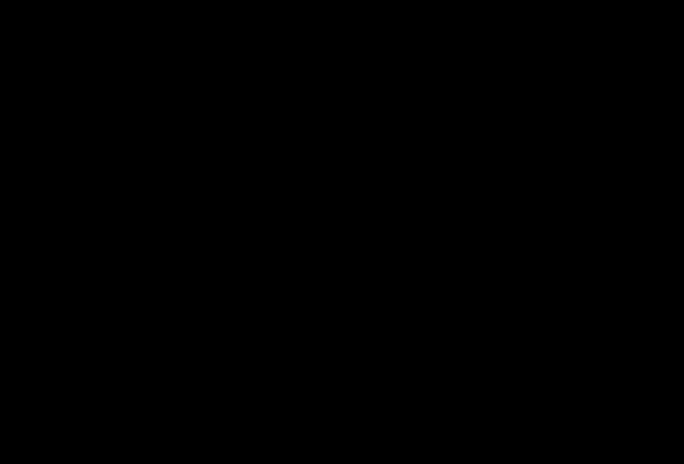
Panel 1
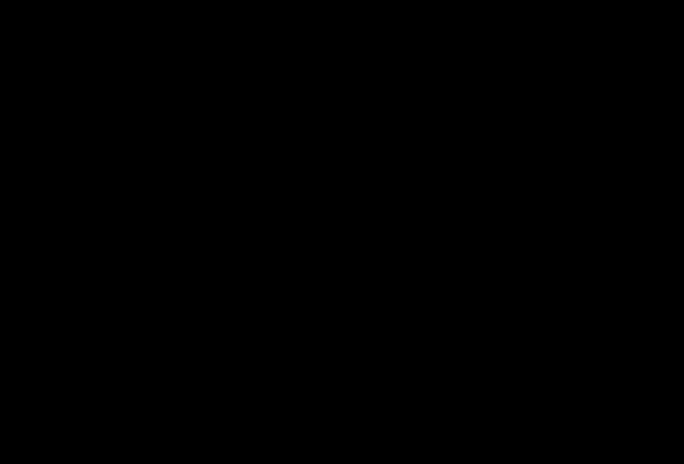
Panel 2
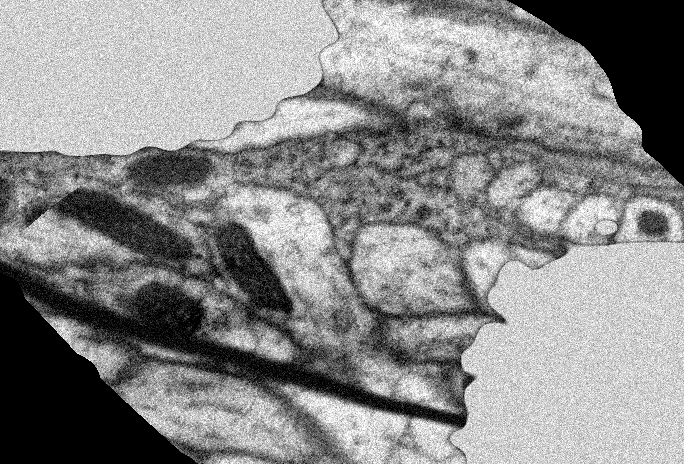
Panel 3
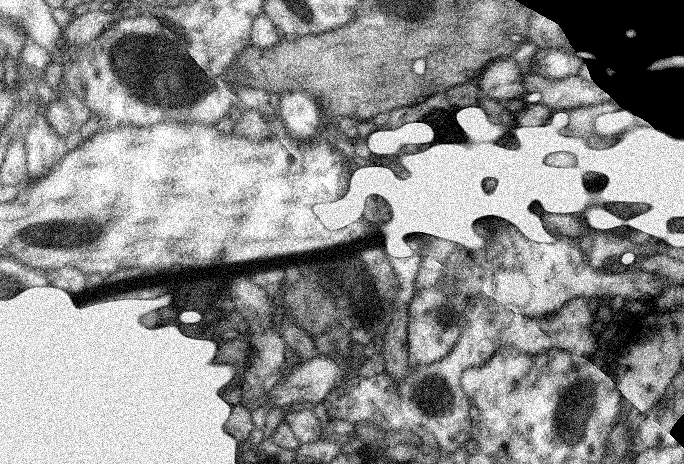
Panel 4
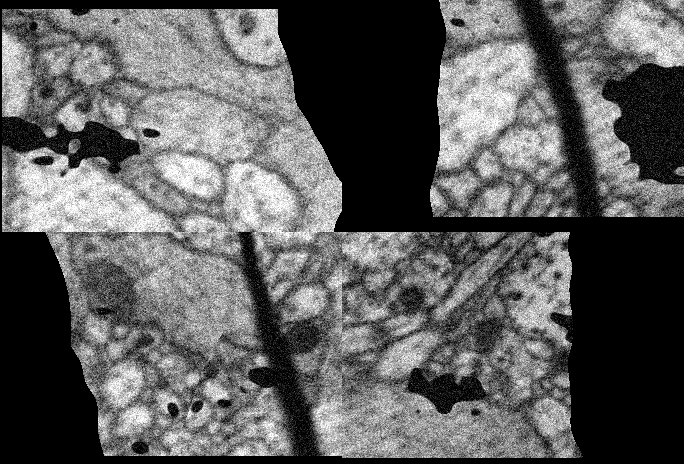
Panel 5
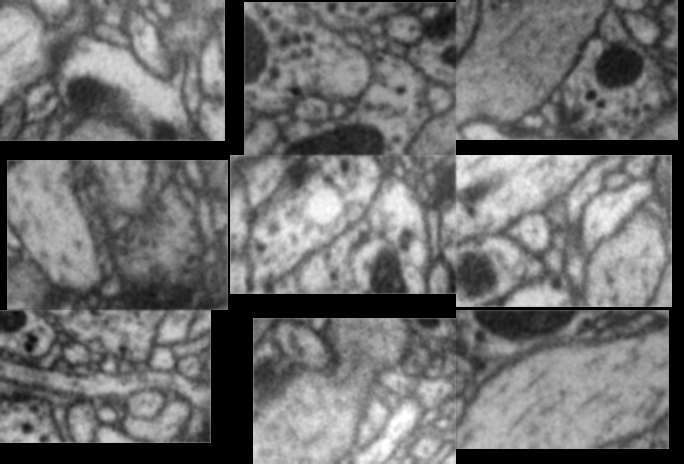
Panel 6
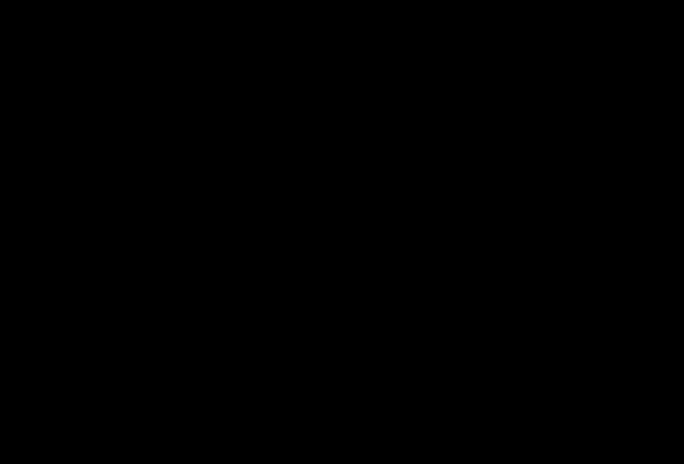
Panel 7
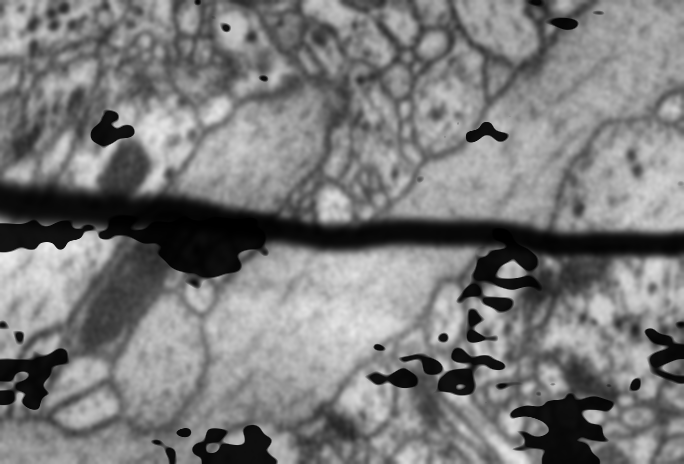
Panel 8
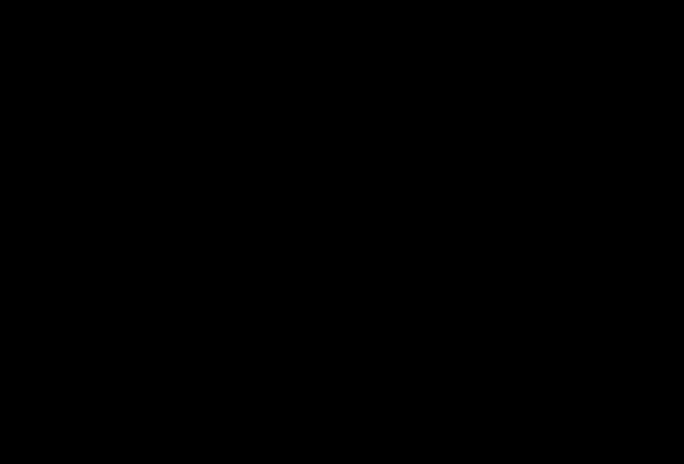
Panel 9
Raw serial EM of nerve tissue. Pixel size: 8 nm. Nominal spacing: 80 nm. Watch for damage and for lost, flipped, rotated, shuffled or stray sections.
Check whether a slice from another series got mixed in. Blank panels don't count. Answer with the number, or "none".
3

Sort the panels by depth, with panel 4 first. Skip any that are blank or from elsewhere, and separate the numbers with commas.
4, 6, 5, 8

